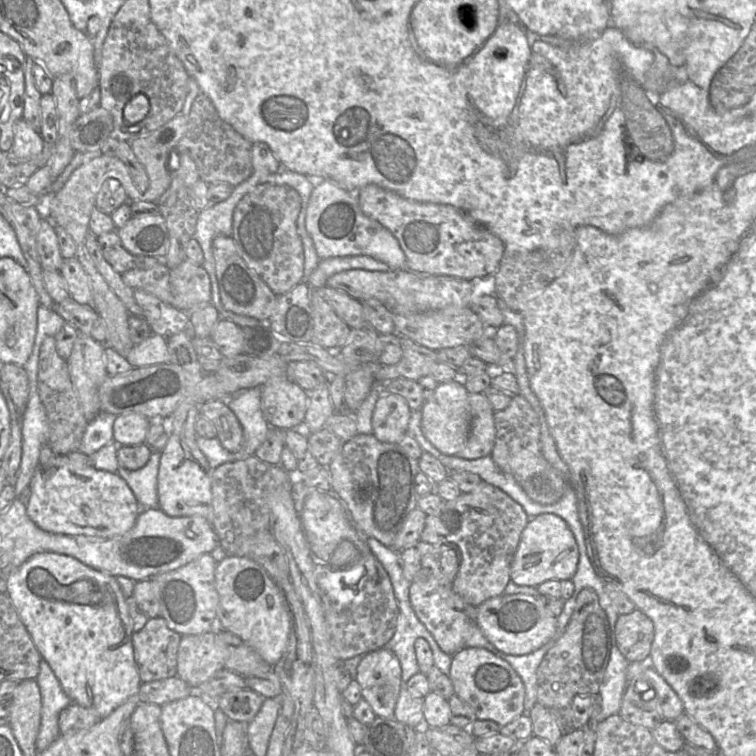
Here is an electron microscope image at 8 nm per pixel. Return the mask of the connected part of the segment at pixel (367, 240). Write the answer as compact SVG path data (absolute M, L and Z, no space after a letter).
M329 179L317 181L312 191L305 207L305 228L321 260L366 255L386 263L390 270L406 270L406 257L395 236L378 221L364 214L357 192L344 189Z

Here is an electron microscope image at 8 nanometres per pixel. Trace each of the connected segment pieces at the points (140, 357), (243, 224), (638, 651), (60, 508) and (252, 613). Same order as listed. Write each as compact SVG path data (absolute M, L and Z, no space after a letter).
M152 334L140 344L135 345L126 357L133 367L169 363L167 338Z
M287 185L256 186L237 204L231 237L239 255L278 296L297 286L304 277L304 247L297 221L302 202L297 190Z
M639 609L618 616L614 625L614 639L621 654L631 662L648 662L654 640L654 624Z
M55 454L51 460L41 464L37 467L36 473L33 475L30 487L28 488L28 494L25 498L27 514L31 518L31 520L41 529L57 533L57 534L65 534L71 536L91 536L91 537L98 537L103 539L113 538L119 535L122 535L129 531L136 523L139 514L142 511L142 507L139 505L134 493L126 483L126 481L119 476L117 473L109 472L105 470L99 470L94 468L92 465L87 465L81 462L76 462L72 460L68 454Z
M227 556L215 569L219 614L215 629L229 631L254 648L270 665L282 657L293 626L285 594L258 563L238 556Z

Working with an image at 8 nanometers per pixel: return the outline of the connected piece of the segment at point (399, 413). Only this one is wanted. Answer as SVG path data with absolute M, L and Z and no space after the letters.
M385 393L378 398L373 410L372 435L381 442L396 443L406 434L411 413L402 396Z

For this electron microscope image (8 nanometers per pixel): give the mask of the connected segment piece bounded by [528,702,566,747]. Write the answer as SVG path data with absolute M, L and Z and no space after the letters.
M538 702L531 708L528 717L532 723L532 735L543 739L552 747L566 733L561 727L560 713L551 712Z

